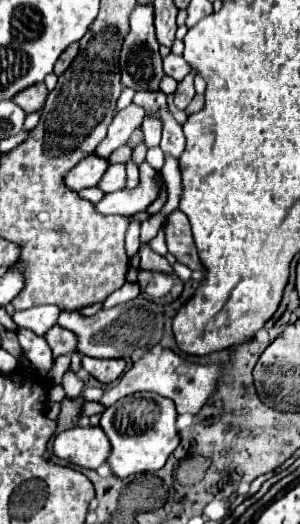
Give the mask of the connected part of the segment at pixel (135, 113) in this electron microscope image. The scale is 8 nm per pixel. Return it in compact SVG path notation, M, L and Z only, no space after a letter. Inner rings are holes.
M129 104L125 110L119 110L109 126L109 132L105 136L105 140L95 148L97 156L107 158L113 150L117 150L119 146L127 144L127 140L131 138L131 134L141 128L141 118L145 116L143 108Z

